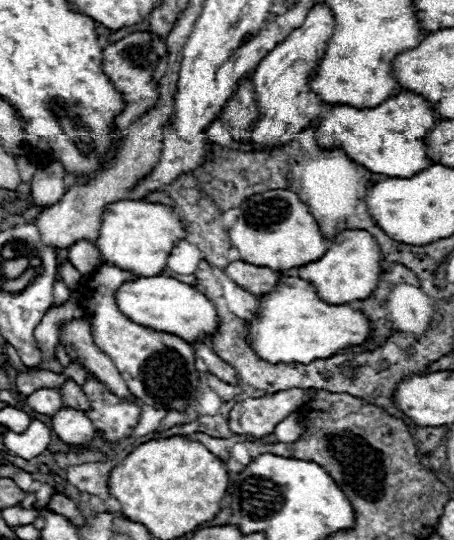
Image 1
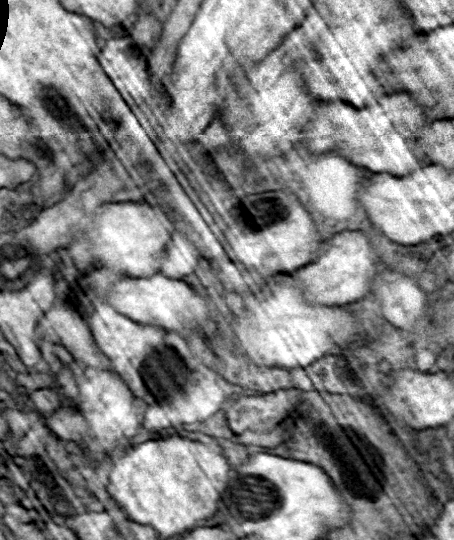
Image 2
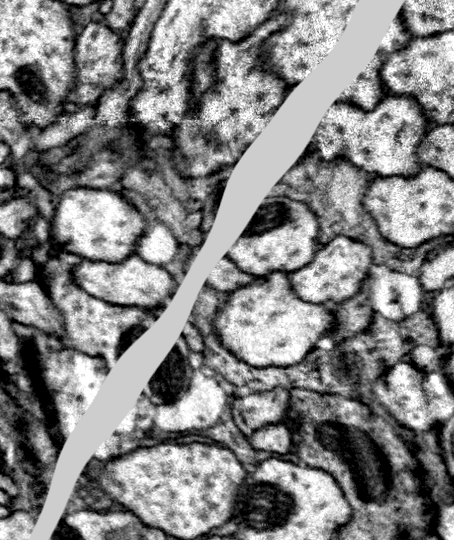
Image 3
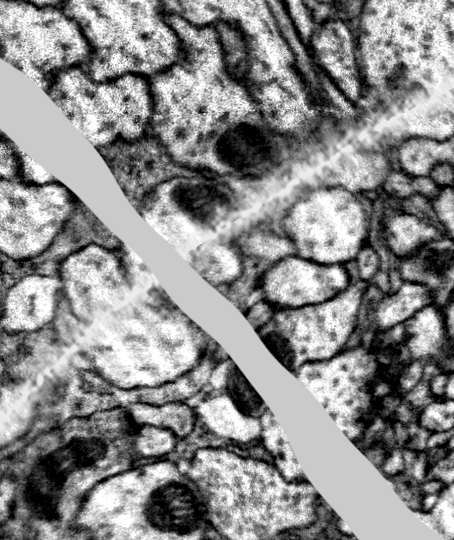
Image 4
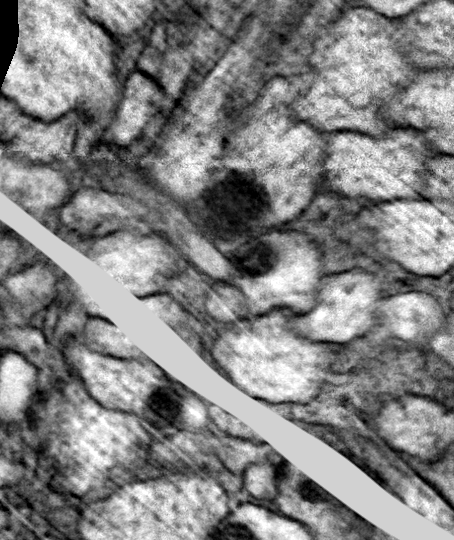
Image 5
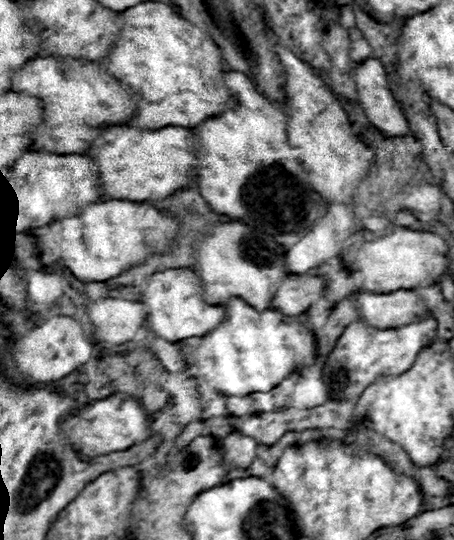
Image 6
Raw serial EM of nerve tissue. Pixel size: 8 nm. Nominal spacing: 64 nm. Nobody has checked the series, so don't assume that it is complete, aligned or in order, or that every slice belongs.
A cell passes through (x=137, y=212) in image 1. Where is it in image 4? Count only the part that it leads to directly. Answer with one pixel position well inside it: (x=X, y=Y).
(x=332, y=226)

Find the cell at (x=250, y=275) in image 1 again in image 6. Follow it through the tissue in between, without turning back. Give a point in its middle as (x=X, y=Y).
(x=296, y=294)

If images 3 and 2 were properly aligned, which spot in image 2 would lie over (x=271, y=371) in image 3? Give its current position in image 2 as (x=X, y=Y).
(x=274, y=374)

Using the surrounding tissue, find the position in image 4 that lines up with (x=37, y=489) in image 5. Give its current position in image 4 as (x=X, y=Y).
(x=397, y=434)

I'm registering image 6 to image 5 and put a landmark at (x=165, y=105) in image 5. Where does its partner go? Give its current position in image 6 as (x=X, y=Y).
(x=341, y=92)

